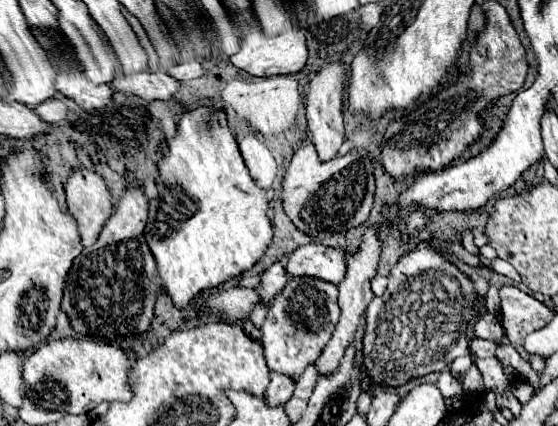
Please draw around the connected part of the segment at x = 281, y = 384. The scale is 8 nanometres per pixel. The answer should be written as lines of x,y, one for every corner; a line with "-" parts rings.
271,372
271,384
269,388
265,390
265,398
267,398
267,404
269,406
277,406
277,404
283,404
291,398
295,390
295,380
287,374
275,374

